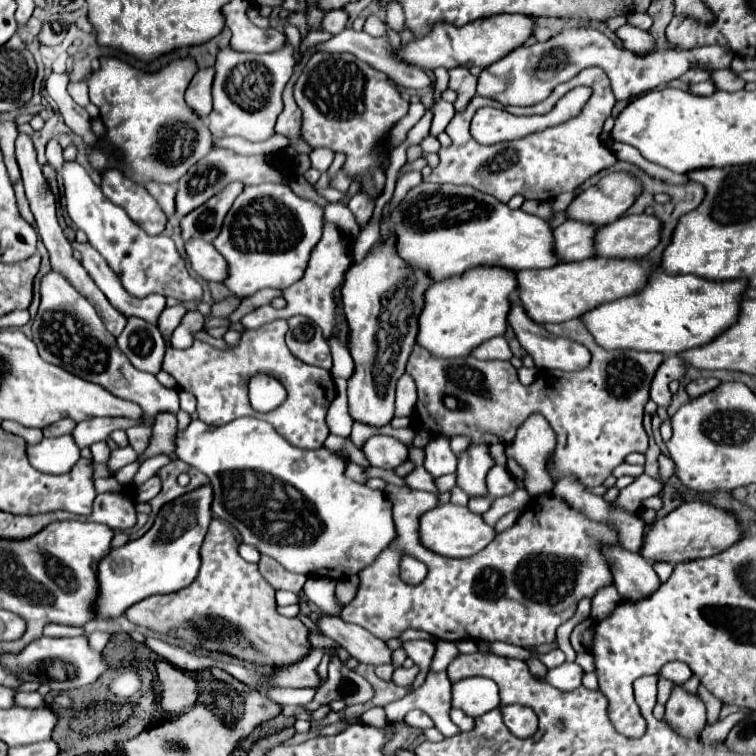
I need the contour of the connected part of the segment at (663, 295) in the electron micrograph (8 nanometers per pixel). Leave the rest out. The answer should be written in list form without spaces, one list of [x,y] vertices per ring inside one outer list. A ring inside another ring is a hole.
[[[657,270],[639,292],[601,304],[579,318],[605,350],[663,352],[669,356],[703,346],[729,328],[739,314],[743,290],[743,280],[707,282],[699,276],[671,276]]]

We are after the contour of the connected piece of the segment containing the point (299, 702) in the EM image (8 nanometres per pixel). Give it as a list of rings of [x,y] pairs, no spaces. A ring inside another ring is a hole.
[[[275,688],[269,692],[269,698],[277,704],[291,704],[291,706],[307,706],[315,696],[315,688]]]

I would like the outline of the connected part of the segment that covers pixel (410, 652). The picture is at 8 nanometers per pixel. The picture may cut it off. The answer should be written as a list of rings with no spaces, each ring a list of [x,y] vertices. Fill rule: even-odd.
[[[407,640],[407,642],[401,644],[401,648],[405,650],[407,658],[411,658],[417,666],[421,666],[421,672],[419,672],[419,676],[415,678],[415,684],[413,684],[413,688],[417,688],[417,686],[421,686],[423,680],[425,680],[425,674],[427,674],[427,670],[429,670],[431,658],[433,658],[433,654],[435,654],[435,646],[433,646],[431,642],[427,642],[427,640]]]

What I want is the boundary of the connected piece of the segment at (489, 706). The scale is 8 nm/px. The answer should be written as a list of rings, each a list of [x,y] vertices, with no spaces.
[[[465,678],[452,685],[453,708],[463,710],[471,718],[477,718],[499,706],[497,684],[487,678]]]

